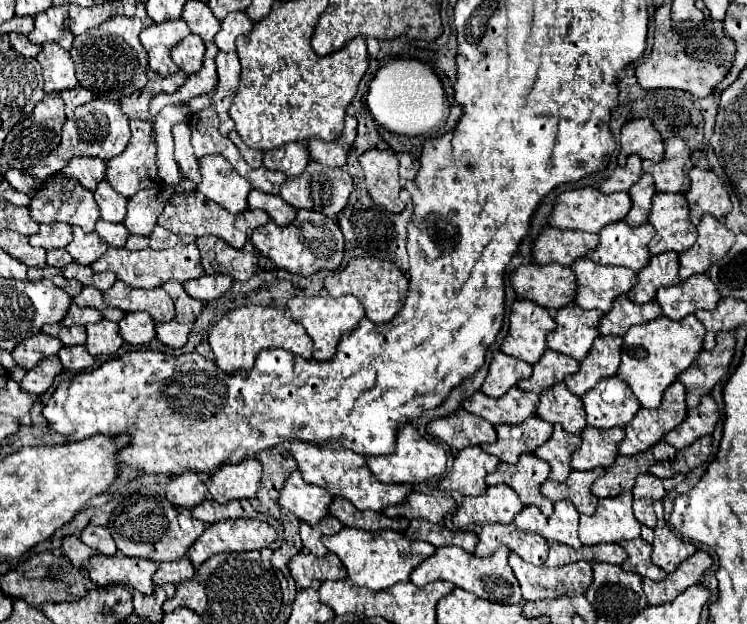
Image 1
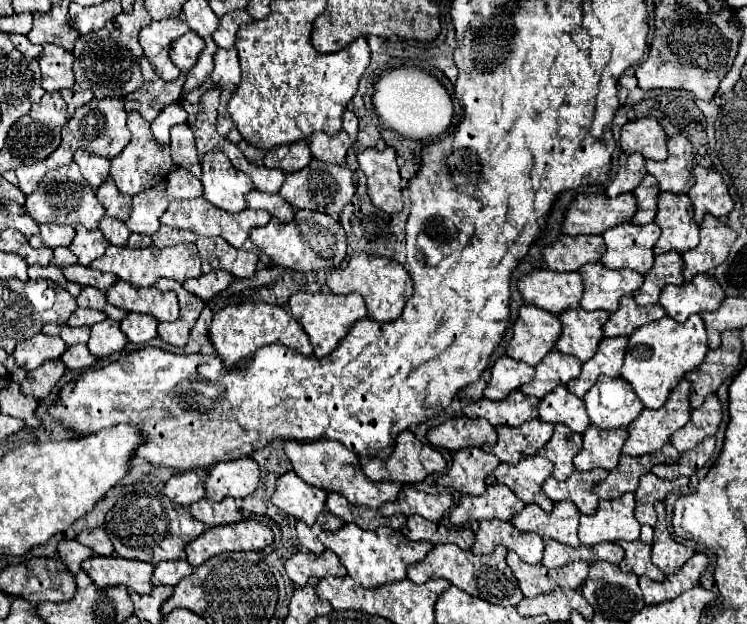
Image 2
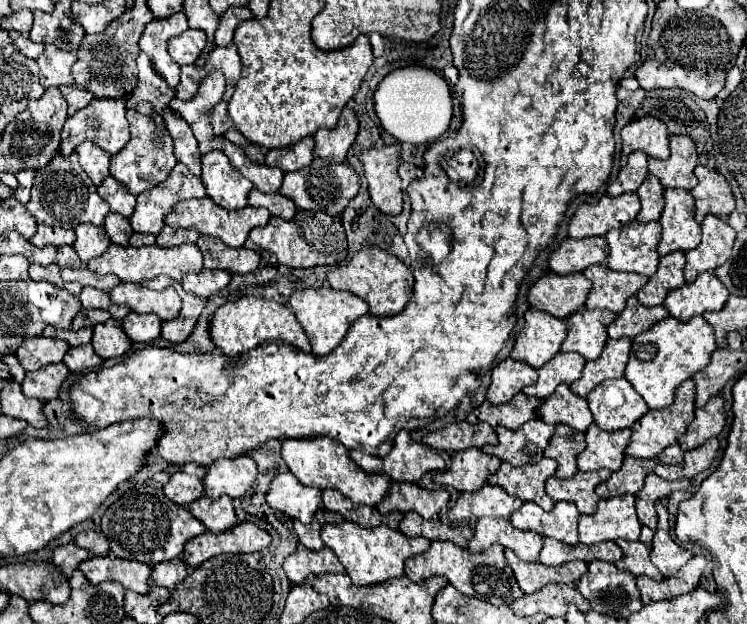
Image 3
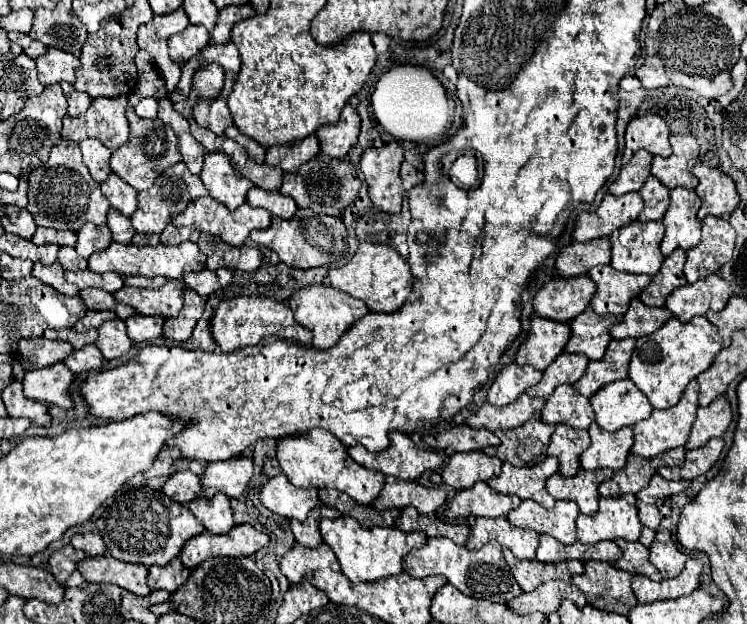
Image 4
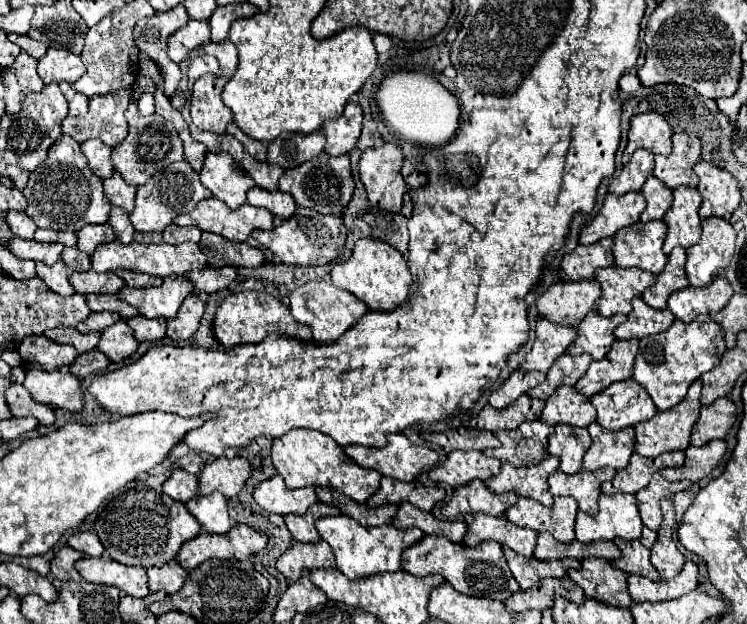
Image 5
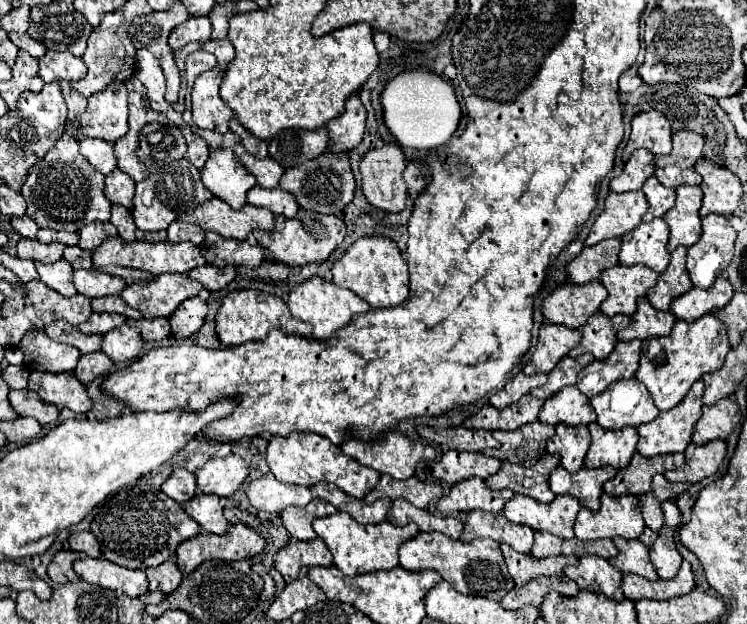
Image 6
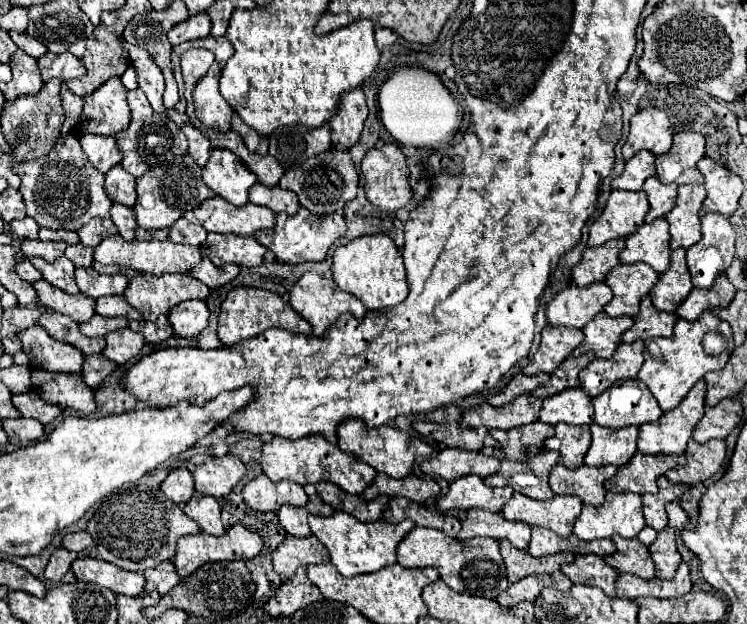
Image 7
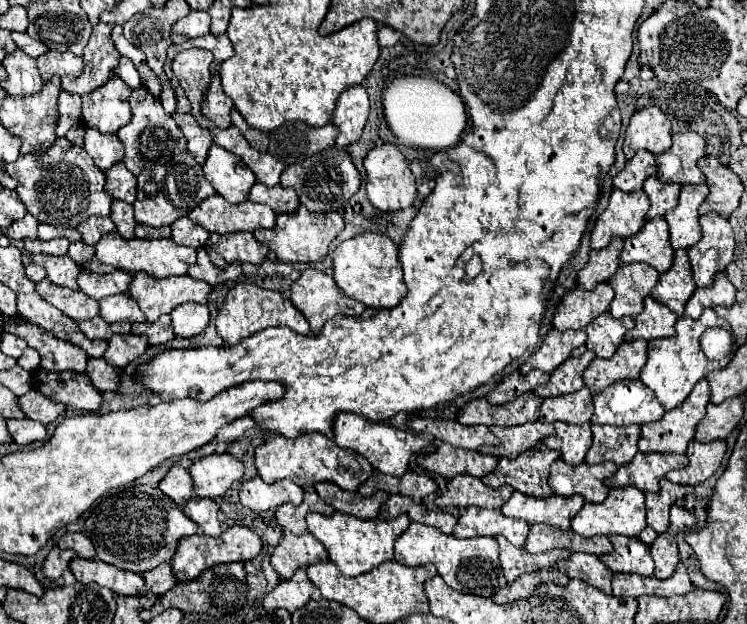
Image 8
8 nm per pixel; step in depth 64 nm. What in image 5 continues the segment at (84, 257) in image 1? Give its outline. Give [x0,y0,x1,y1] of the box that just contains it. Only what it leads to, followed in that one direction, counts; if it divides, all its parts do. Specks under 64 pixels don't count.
[78,224,114,254]

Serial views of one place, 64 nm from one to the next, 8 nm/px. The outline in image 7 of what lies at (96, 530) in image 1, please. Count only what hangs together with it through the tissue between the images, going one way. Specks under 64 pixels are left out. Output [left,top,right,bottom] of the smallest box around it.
[62,532,98,558]

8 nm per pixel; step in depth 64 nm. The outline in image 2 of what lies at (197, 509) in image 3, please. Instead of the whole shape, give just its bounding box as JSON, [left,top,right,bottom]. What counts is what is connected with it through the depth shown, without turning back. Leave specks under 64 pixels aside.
[190,498,242,528]

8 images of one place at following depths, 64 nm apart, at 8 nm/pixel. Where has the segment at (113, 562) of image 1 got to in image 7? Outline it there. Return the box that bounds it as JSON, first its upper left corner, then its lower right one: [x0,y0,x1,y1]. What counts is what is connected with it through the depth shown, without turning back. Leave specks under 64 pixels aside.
[72,558,146,596]

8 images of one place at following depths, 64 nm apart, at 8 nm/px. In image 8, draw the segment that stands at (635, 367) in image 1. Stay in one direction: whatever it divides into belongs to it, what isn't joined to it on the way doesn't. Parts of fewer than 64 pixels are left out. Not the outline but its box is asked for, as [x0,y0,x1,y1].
[640,308,730,410]

